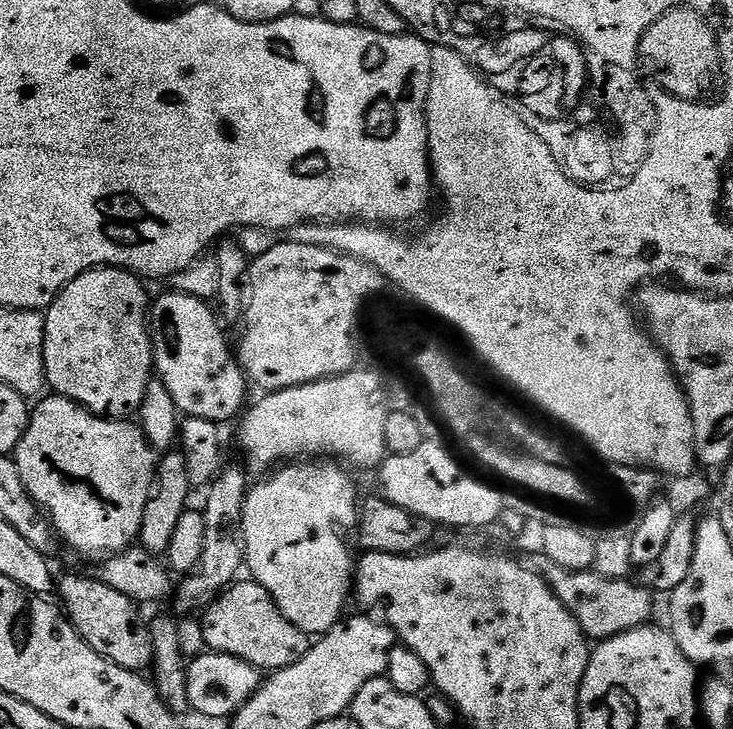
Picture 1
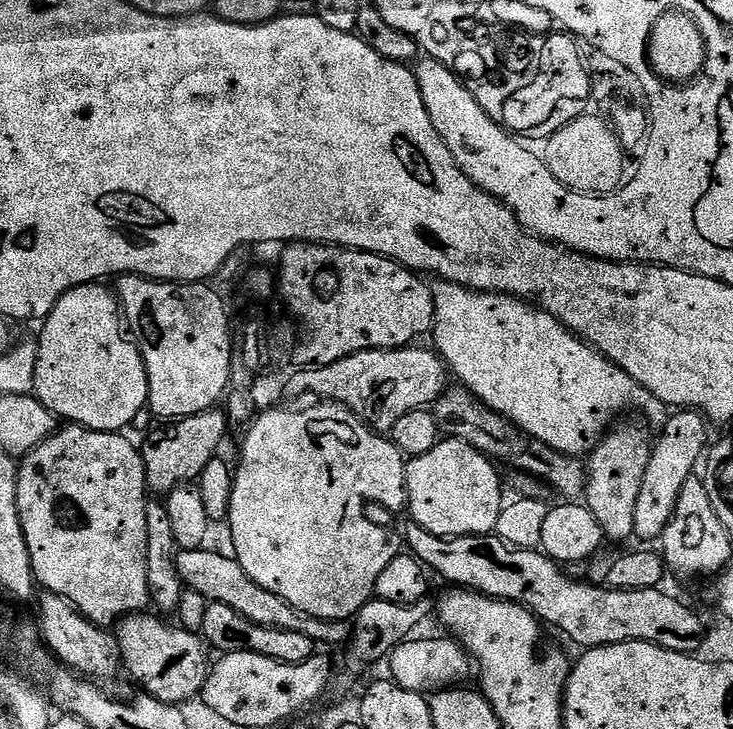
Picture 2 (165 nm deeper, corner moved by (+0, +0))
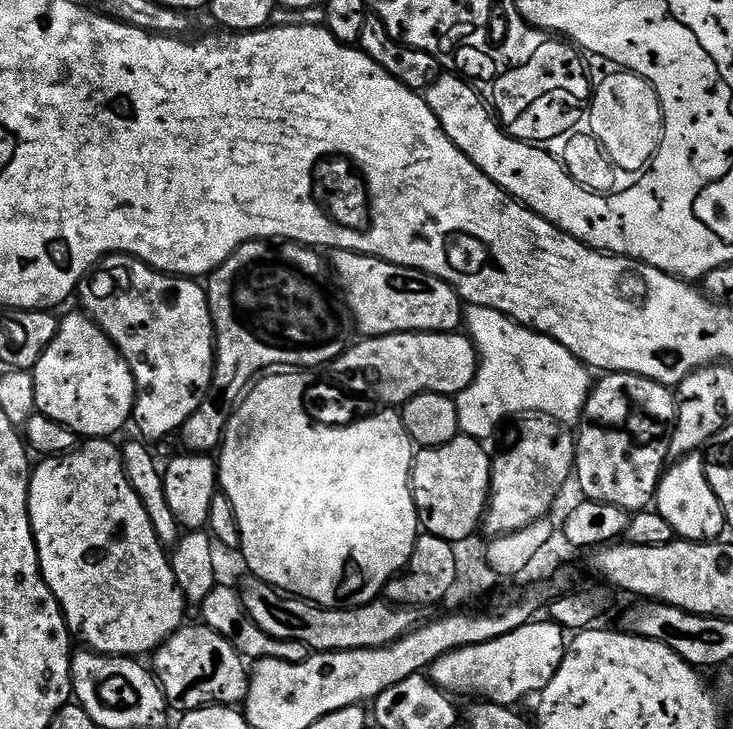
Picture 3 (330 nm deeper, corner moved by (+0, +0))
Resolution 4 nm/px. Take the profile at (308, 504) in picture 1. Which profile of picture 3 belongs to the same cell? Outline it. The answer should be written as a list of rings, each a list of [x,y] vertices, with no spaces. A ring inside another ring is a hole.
[[[280,370],[257,379],[251,385],[250,391],[237,404],[224,431],[224,439],[220,441],[218,484],[223,495],[234,506],[240,531],[239,549],[248,563],[249,573],[255,579],[266,582],[271,588],[279,588],[289,596],[321,604],[324,608],[357,608],[373,603],[383,593],[384,587],[408,567],[414,546],[422,535],[416,503],[412,497],[414,445],[408,436],[403,415],[396,410],[381,410],[380,420],[368,420],[368,424],[356,424],[356,428],[340,428],[340,432],[328,432],[328,428],[312,428],[312,424],[304,420],[304,412],[300,412],[300,392],[304,392],[304,380],[308,380],[308,370]]]

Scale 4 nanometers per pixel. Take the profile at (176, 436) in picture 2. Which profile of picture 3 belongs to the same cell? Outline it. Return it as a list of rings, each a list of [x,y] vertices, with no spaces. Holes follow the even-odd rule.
[[[251,240],[237,248],[221,268],[207,277],[208,309],[212,311],[216,331],[216,369],[212,372],[212,387],[207,396],[178,433],[178,439],[188,447],[185,449],[189,453],[212,454],[219,449],[237,404],[261,374],[277,366],[284,370],[316,370],[321,367],[319,364],[331,365],[339,360],[349,347],[354,336],[352,311],[329,261],[320,256],[323,255],[319,251],[303,244]]]

